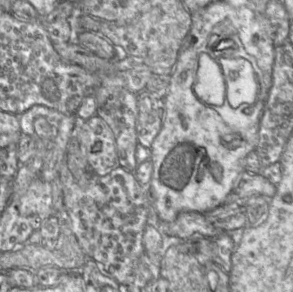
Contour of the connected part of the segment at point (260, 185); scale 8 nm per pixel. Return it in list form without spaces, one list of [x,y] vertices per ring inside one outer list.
[[[245,171],[238,177],[232,191],[224,201],[224,205],[244,208],[247,202],[255,196],[272,198],[276,193],[276,186],[261,174],[250,174]]]

